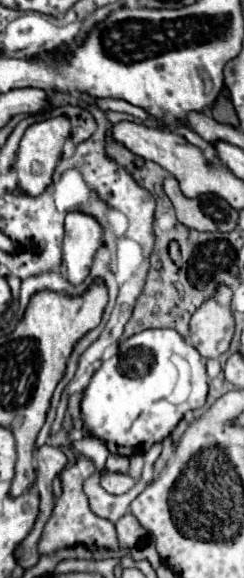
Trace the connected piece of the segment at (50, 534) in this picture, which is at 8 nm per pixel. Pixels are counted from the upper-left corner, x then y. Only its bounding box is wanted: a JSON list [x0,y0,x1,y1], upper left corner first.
[38,457,118,555]

